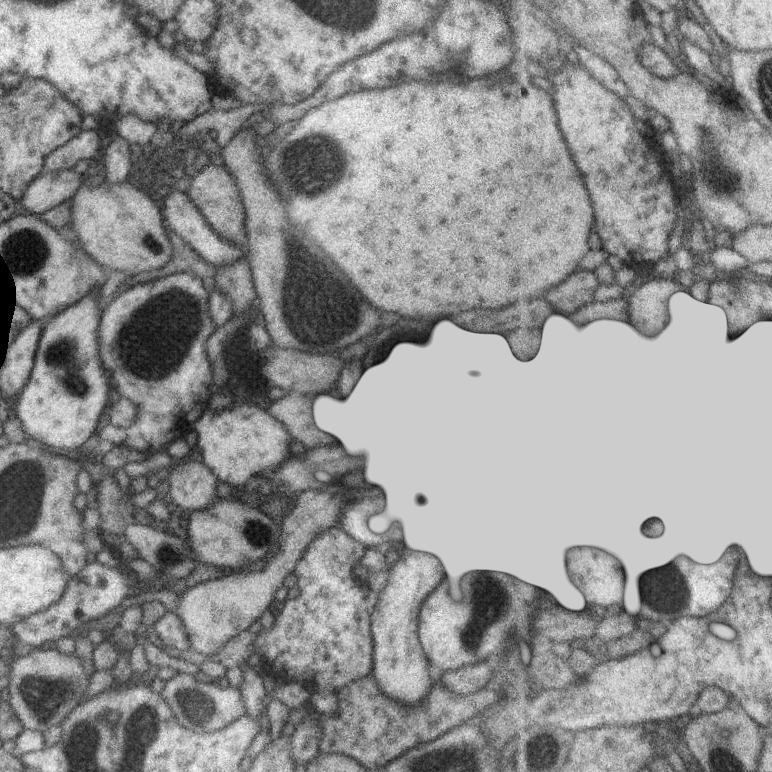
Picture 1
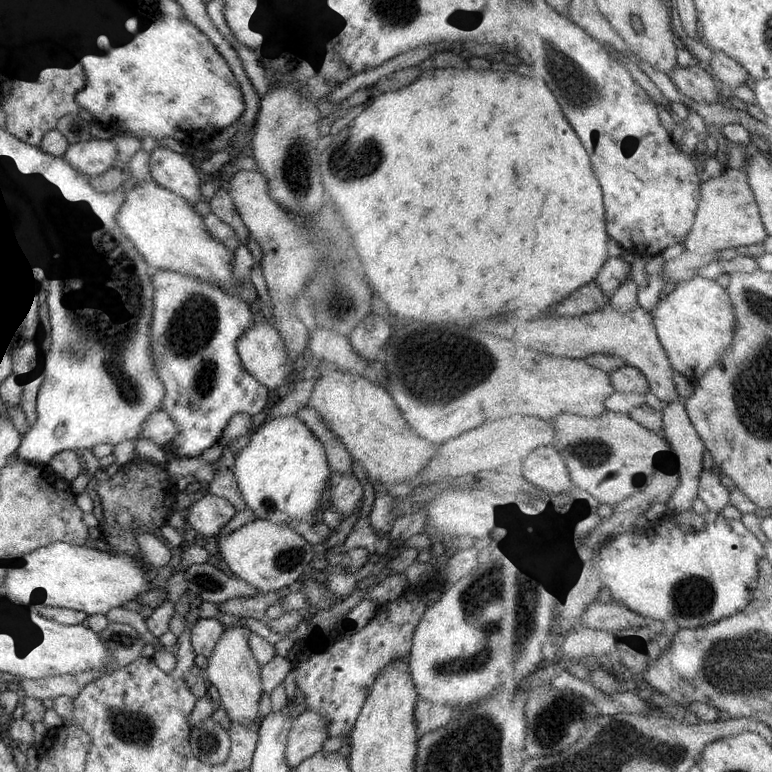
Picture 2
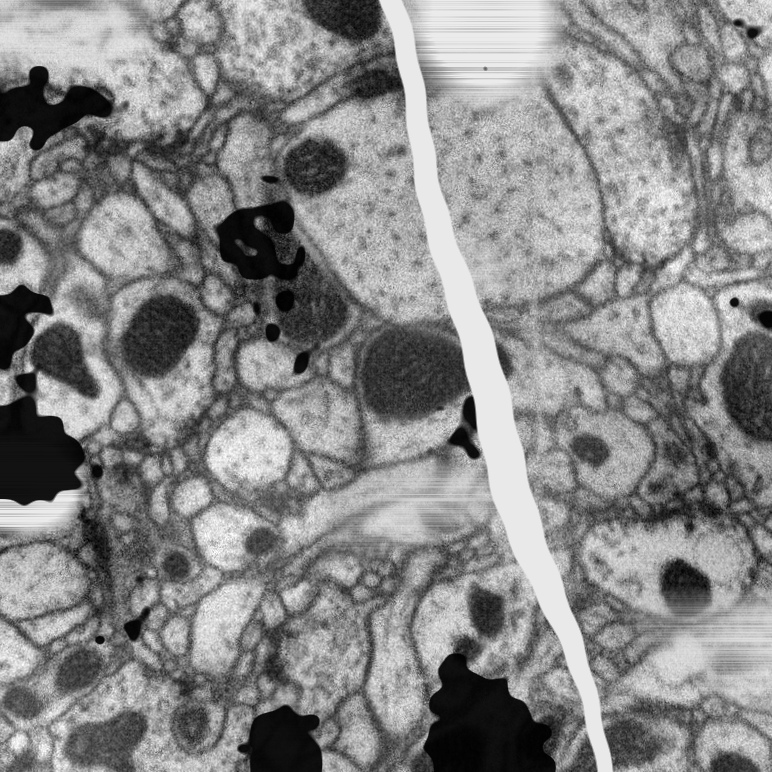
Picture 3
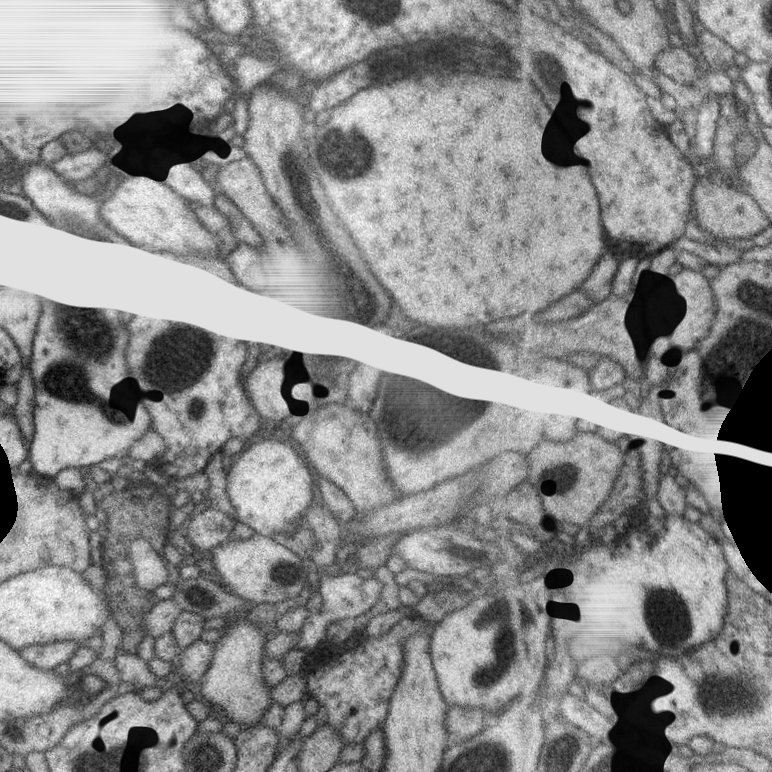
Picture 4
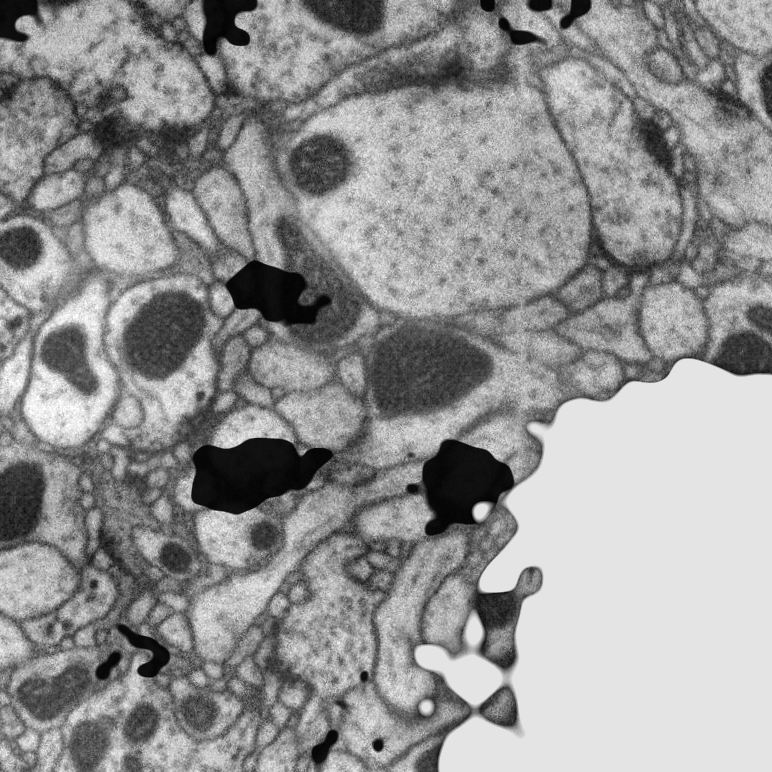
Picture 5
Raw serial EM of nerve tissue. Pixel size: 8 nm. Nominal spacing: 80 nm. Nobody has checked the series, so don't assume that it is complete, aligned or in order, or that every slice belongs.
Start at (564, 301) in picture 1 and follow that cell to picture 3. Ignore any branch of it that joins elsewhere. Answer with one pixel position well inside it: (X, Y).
(600, 287)

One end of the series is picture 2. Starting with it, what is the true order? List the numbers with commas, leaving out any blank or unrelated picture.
2, 4, 3, 5, 1

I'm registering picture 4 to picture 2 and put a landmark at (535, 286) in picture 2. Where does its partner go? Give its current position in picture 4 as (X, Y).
(540, 291)

